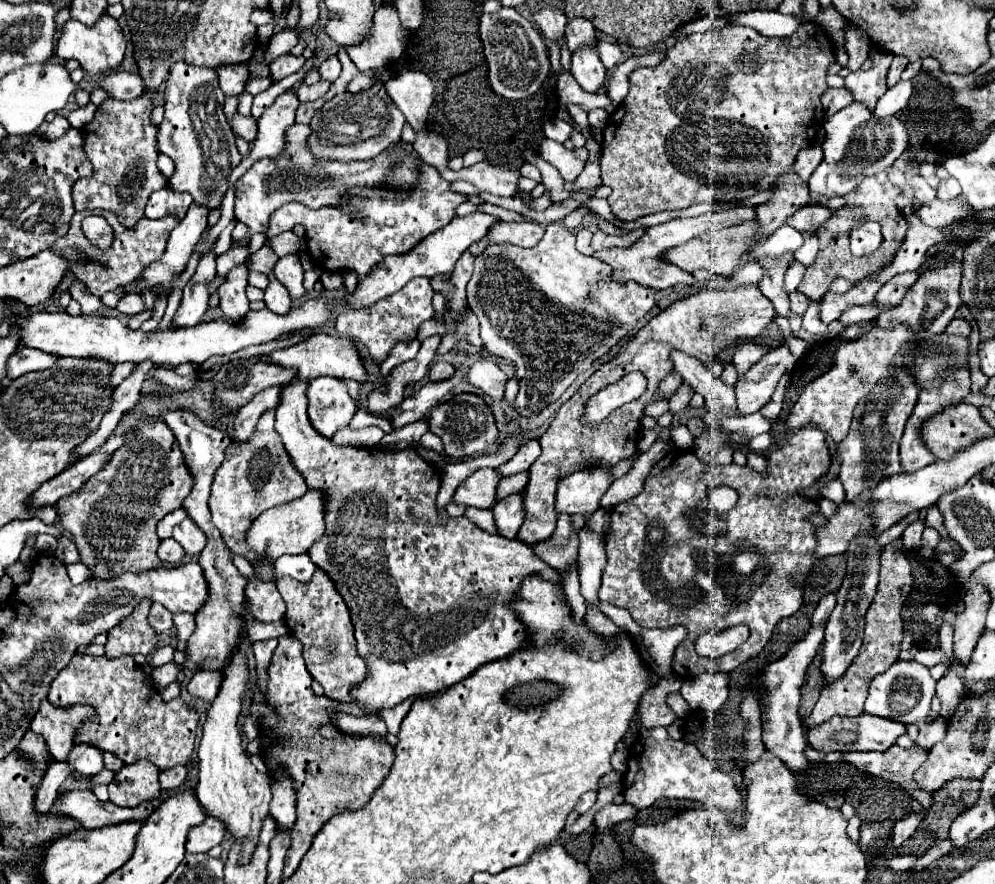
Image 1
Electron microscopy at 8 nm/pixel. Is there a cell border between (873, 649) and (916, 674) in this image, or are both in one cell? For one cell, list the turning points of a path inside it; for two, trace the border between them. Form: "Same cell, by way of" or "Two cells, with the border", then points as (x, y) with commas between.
Two cells, with the border (864, 712), (864, 705), (866, 702), (868, 689), (871, 685), (872, 679), (876, 675), (879, 675), (880, 673), (885, 673), (899, 658)

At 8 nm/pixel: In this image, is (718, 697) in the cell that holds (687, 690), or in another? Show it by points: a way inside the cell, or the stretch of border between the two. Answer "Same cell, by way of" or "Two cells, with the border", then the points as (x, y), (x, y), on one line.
Same cell, by way of (705, 697)

